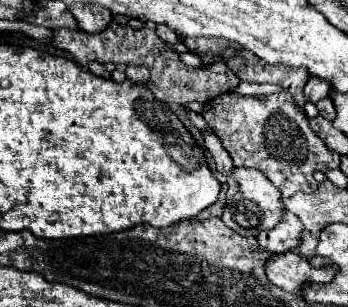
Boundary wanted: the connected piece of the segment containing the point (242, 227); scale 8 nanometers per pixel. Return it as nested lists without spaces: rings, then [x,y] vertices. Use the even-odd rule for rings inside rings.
[[[233,168],[233,176],[239,182],[239,192],[235,194],[235,202],[225,206],[221,220],[241,236],[257,236],[263,230],[275,228],[285,216],[281,192],[275,188],[275,184],[261,170],[253,168]]]

